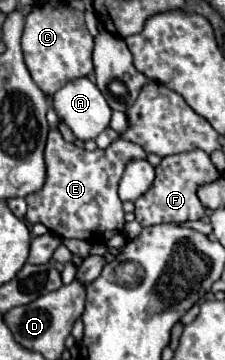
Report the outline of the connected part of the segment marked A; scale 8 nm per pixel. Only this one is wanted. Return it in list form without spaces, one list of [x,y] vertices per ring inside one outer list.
[[[78,78],[54,94],[56,114],[70,126],[78,140],[94,140],[110,124],[110,106],[98,86],[88,78]]]

